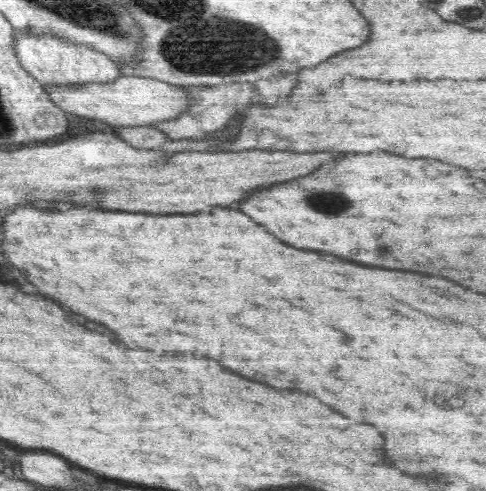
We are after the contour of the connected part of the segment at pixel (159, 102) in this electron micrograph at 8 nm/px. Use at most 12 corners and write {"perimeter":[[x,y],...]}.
{"perimeter":[[121,75],[110,83],[44,84],[66,113],[118,125],[174,121],[180,87]]}

